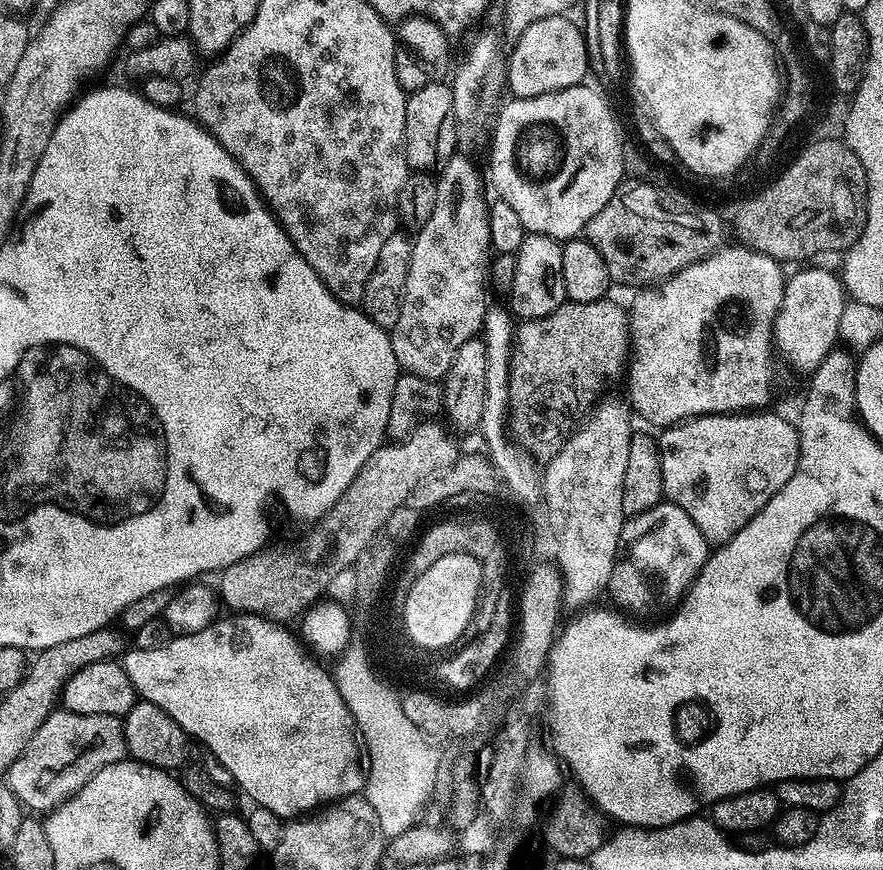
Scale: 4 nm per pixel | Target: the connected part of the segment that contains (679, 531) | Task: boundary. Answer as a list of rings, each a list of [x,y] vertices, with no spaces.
[[[671,502],[655,504],[650,510],[625,519],[620,538],[624,542],[636,541],[628,557],[617,562],[612,571],[610,593],[616,598],[617,605],[648,604],[656,588],[660,588],[666,599],[677,601],[696,580],[696,575],[710,555],[709,542],[702,530],[694,526],[694,518]]]

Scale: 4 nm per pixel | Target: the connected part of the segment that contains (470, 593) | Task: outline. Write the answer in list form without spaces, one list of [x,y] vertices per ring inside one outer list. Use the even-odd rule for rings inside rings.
[[[459,551],[438,558],[425,573],[420,575],[420,583],[412,588],[412,600],[405,600],[408,632],[412,632],[412,636],[415,640],[419,640],[420,644],[429,644],[433,650],[441,650],[453,636],[456,636],[456,633],[465,635],[460,628],[465,632],[469,631],[471,620],[477,615],[475,604],[479,598],[482,575],[481,568],[477,567],[478,563],[475,557]]]

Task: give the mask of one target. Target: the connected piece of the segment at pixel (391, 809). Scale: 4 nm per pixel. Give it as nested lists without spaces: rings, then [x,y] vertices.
[[[360,656],[339,657],[336,668],[334,667],[334,679],[338,686],[338,694],[342,694],[342,702],[350,710],[350,714],[356,723],[356,731],[363,747],[366,749],[366,779],[362,789],[363,795],[374,806],[374,814],[378,814],[378,822],[382,826],[385,837],[391,838],[410,830],[421,819],[424,807],[432,800],[436,792],[436,779],[442,776],[442,752],[437,745],[406,718],[406,710],[400,705],[401,697],[395,696],[382,681],[376,677],[376,672]]]

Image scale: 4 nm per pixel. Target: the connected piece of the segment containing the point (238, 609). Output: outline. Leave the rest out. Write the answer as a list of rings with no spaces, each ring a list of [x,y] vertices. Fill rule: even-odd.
[[[326,552],[326,559],[321,568],[311,568],[308,564],[292,562],[286,569],[283,568],[279,555],[264,556],[257,554],[239,560],[223,572],[219,573],[220,588],[218,587],[218,600],[224,604],[232,614],[246,616],[260,616],[263,620],[273,620],[276,624],[287,625],[312,607],[321,599],[320,591],[324,588],[328,576],[337,575],[345,571],[344,567],[336,564],[336,554]],[[290,580],[290,588],[288,588]]]

